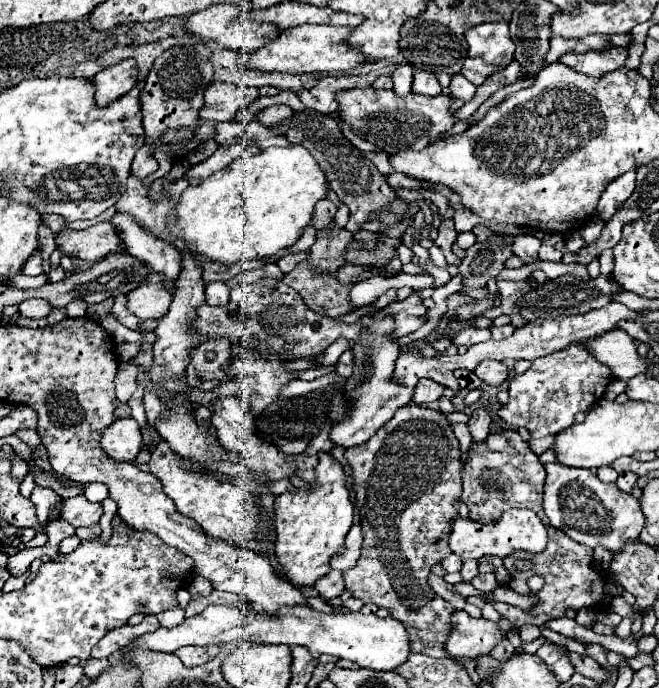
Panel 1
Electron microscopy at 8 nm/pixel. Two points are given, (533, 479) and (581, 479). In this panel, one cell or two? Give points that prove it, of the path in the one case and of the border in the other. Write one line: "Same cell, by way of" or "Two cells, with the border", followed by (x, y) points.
Two cells, with the border (545, 465), (547, 476), (545, 479), (543, 489), (543, 500), (541, 501), (541, 503), (545, 515), (549, 520), (549, 525)

